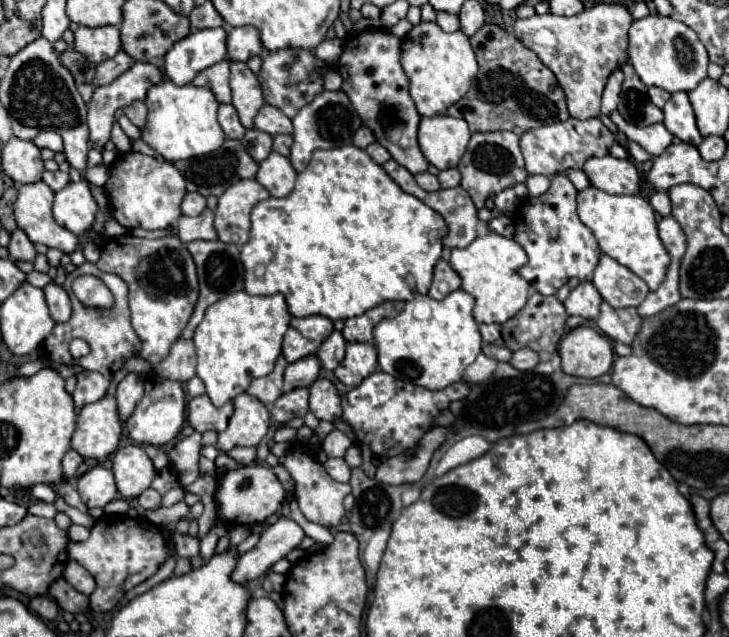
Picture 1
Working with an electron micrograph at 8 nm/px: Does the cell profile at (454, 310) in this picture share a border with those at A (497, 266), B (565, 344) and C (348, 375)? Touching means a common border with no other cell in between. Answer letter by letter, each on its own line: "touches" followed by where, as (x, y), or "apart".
A: touches (474, 304)
B: apart
C: touches (376, 355)

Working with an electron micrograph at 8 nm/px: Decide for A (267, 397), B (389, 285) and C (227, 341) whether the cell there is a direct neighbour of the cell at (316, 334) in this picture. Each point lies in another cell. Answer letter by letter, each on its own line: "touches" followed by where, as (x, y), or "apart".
A: touches (284, 358)
B: touches (314, 314)
C: touches (283, 335)

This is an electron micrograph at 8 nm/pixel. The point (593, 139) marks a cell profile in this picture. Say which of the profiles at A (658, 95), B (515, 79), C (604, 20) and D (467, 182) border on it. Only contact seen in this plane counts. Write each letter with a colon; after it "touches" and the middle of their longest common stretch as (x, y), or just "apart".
A: apart
B: touches (545, 125)
C: touches (584, 119)
D: touches (522, 156)

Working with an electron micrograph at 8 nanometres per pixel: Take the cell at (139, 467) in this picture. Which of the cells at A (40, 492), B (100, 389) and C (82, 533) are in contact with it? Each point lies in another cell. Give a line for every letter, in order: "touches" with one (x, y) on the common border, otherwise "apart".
A: apart
B: apart
C: apart

